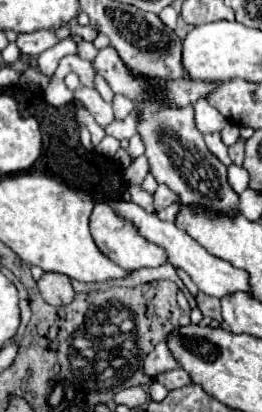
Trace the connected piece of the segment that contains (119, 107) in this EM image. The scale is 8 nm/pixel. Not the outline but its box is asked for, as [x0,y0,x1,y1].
[113,96,135,120]

